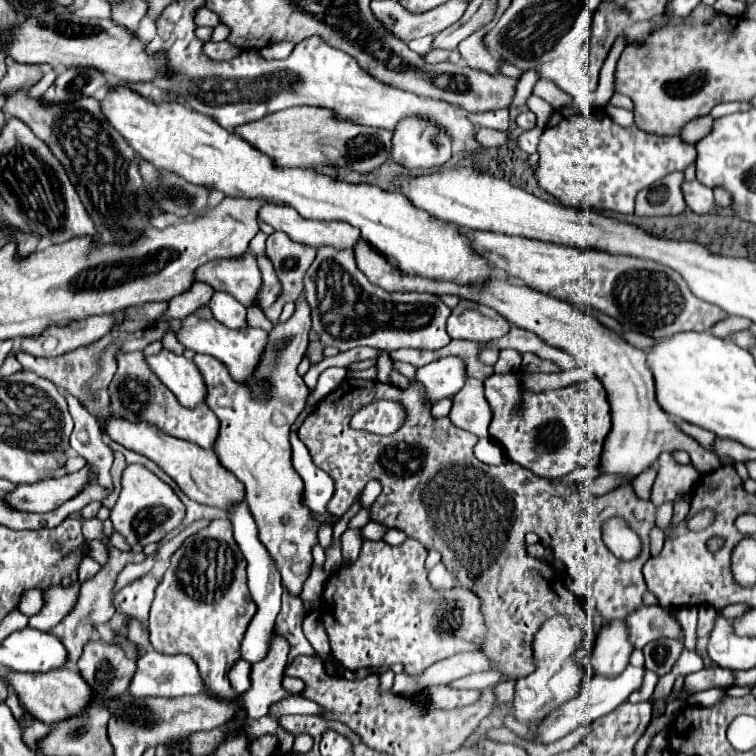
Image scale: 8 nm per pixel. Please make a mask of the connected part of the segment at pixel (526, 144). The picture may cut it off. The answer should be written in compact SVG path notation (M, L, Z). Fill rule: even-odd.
M533 127L533 129L529 129L529 131L523 131L519 137L517 137L517 145L525 151L525 153L535 153L537 151L537 145L539 145L539 137L541 137L541 133L543 133L543 129L541 127Z

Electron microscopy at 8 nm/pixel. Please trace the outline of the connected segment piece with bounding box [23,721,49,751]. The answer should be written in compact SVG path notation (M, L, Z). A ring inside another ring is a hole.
M35 721L33 727L25 729L25 733L23 733L23 741L25 741L29 747L33 747L33 751L35 751L35 741L39 741L39 739L43 737L43 733L49 733L49 727L47 727L45 723Z

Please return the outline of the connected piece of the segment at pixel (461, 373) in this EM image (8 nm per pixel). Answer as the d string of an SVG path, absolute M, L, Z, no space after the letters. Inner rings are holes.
M443 357L429 365L423 365L417 371L417 381L421 381L427 389L427 397L431 403L455 395L467 381L467 369L461 357Z

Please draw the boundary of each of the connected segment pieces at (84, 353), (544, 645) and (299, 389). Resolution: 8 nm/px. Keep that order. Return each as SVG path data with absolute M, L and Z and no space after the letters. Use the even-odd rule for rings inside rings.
M167 321L167 323L157 323L149 329L135 331L135 333L127 333L125 329L119 329L119 331L111 331L107 337L101 337L99 341L95 341L87 347L75 349L75 353L65 353L59 357L35 357L35 355L27 355L27 353L19 351L17 361L27 371L33 371L39 377L53 381L57 387L67 389L71 395L75 395L87 407L87 411L91 415L95 415L99 421L103 421L105 417L111 415L111 411L109 411L109 383L111 383L111 377L115 375L115 369L117 369L117 355L131 353L131 351L143 351L145 345L161 339L167 329L175 331L179 327L181 327L181 321Z
M561 615L549 619L539 629L539 633L535 635L535 643L533 643L537 671L515 683L513 709L515 709L517 721L533 725L533 723L541 721L543 717L547 717L561 703L573 699L579 693L579 685L585 679L585 671L583 671L581 663L571 659L571 655L583 639L585 639L585 621L579 621L575 627L571 627L569 621Z
M305 301L297 303L295 315L287 321L287 323L277 323L271 331L269 331L269 339L267 339L267 349L263 351L263 357L259 359L259 365L255 369L255 381L263 381L269 387L271 397L265 397L263 401L255 401L251 389L243 383L237 383L229 373L227 367L211 357L211 355L195 355L195 365L199 367L205 385L207 385L207 405L209 409L217 415L221 427L219 427L219 437L215 443L215 453L219 457L219 461L223 463L225 469L229 469L245 487L245 499L249 505L249 511L259 527L259 539L261 543L267 547L269 555L275 559L275 565L283 577L283 587L291 593L291 595L299 595L301 587L303 587L303 579L307 577L307 571L303 569L303 547L299 543L299 525L303 523L315 523L311 519L311 511L303 505L301 501L301 491L303 491L303 481L301 477L295 473L293 465L291 465L291 445L289 445L289 429L293 425L293 421L297 419L297 415L305 409L307 397L309 397L309 389L305 387L303 379L297 373L297 365L303 359L303 353L307 349L307 335L311 331L311 311L309 305ZM283 545L293 545L295 549L291 549L291 553L283 553Z

